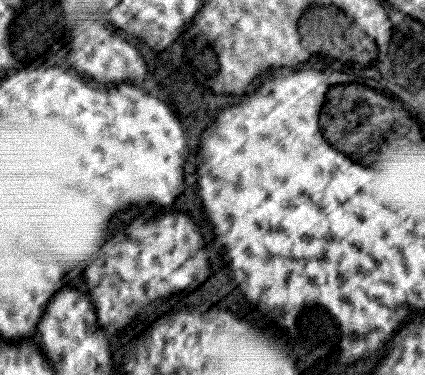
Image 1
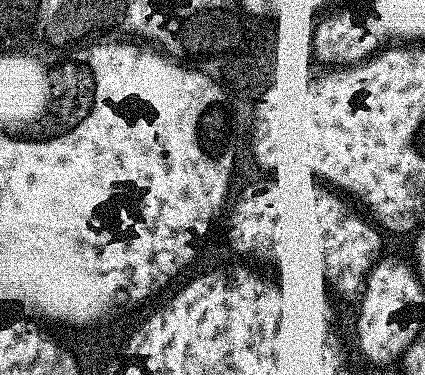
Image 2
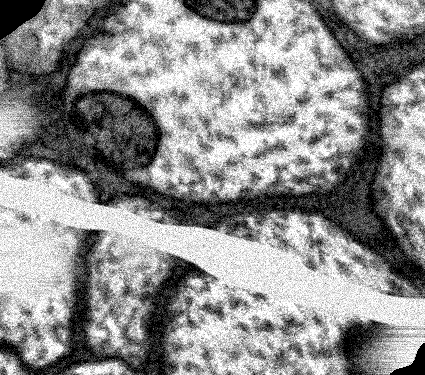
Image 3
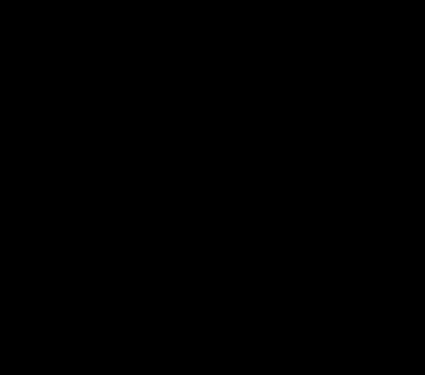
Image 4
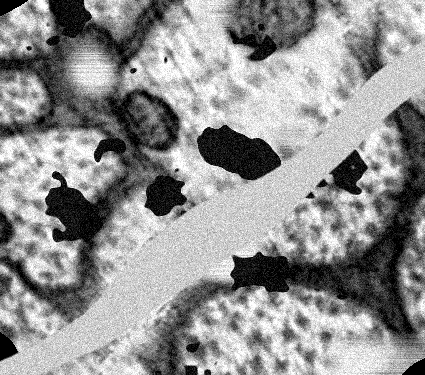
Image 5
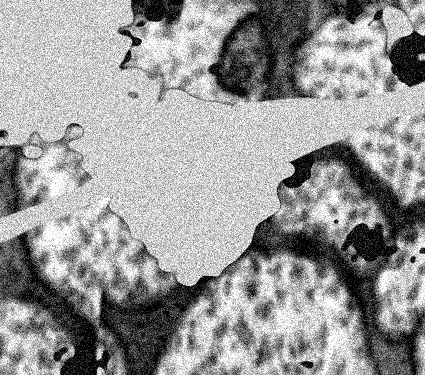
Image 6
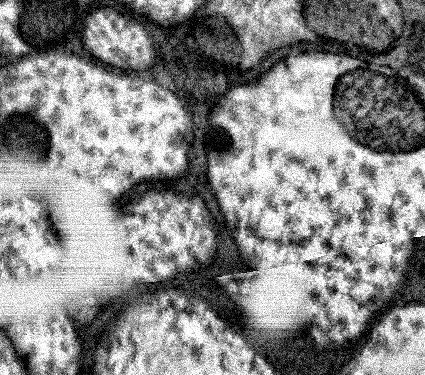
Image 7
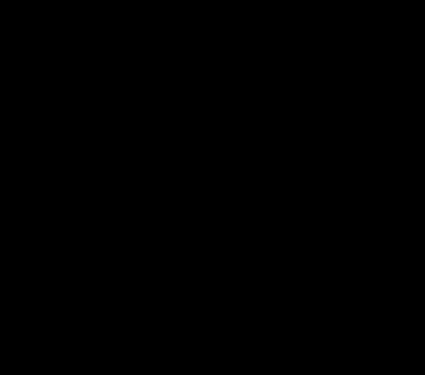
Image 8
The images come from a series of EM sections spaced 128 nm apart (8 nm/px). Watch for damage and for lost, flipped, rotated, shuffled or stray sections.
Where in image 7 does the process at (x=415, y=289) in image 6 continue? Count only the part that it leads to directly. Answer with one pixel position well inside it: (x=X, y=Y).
(x=41, y=332)

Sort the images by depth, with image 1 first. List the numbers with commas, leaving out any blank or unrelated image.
1, 7, 2, 5, 6, 3

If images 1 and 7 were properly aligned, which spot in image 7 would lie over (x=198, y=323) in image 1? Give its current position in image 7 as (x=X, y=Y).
(x=178, y=328)

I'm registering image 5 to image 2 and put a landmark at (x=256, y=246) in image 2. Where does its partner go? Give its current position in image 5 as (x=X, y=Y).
(x=202, y=293)

